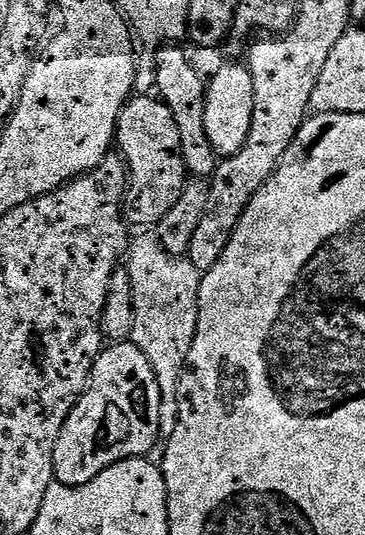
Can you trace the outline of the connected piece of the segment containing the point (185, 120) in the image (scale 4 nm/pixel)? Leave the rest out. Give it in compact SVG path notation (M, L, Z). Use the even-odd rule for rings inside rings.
M168 43L154 50L155 83L158 96L173 111L173 120L177 123L177 135L181 135L181 155L192 178L210 179L215 173L217 154L209 143L209 135L205 135L205 95L207 86L205 77L195 70L187 53L175 43Z

